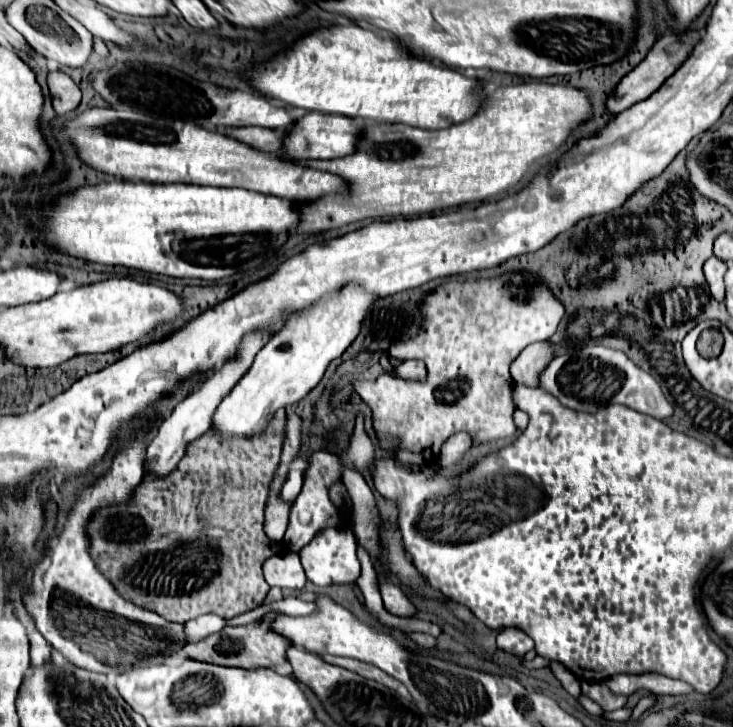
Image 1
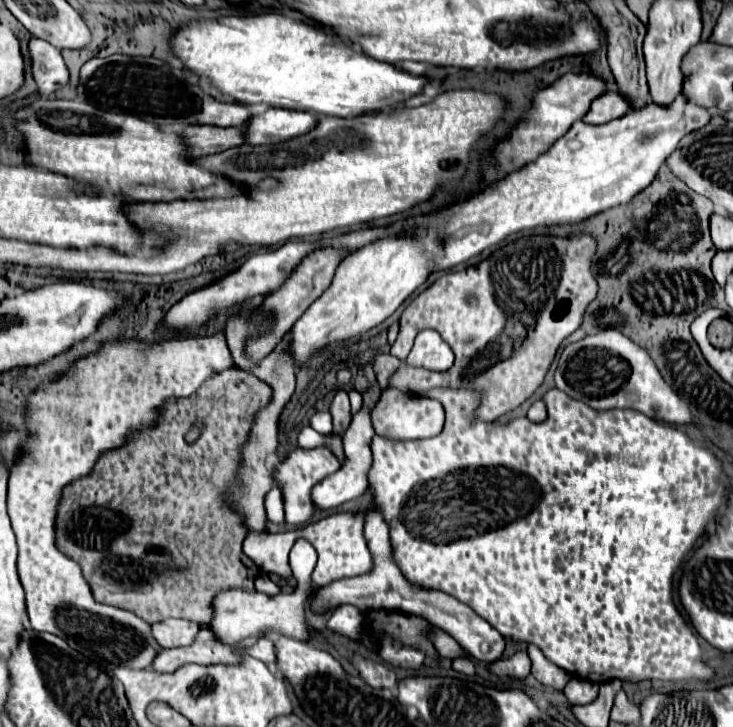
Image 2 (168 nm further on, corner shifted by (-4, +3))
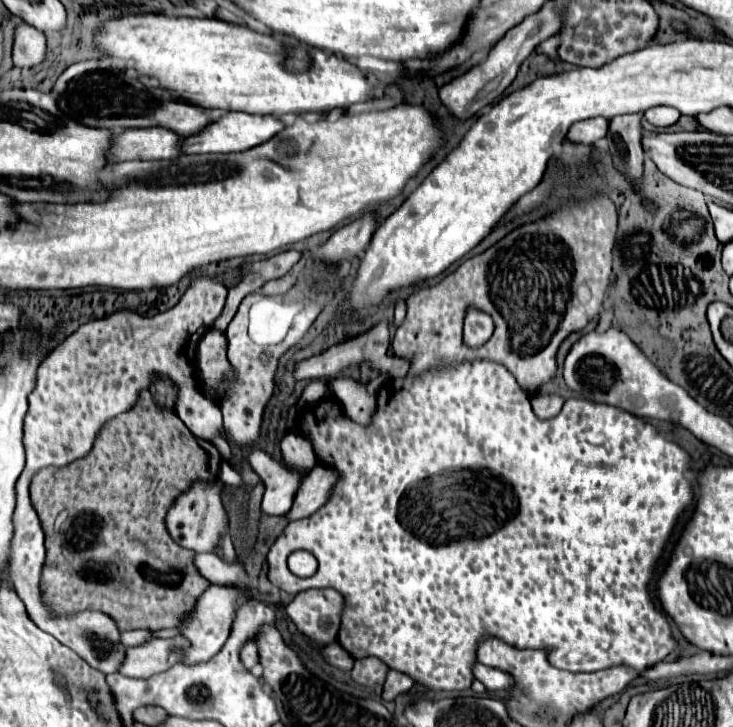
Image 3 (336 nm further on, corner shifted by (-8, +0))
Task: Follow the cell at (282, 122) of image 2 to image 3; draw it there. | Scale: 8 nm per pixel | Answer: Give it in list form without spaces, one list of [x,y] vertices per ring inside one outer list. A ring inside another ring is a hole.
[[[227,113],[227,115],[211,121],[199,133],[193,133],[193,135],[181,139],[181,153],[187,155],[187,153],[237,153],[237,151],[247,151],[251,147],[257,147],[257,145],[269,141],[283,127],[285,127],[285,123],[271,117],[271,115]]]

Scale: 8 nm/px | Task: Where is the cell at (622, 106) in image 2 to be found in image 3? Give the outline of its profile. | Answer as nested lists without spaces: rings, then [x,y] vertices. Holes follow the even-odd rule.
[[[595,117],[595,119],[585,119],[579,123],[573,123],[573,127],[569,129],[569,135],[565,139],[569,139],[571,143],[585,143],[585,145],[593,145],[599,139],[605,137],[609,127],[609,121],[605,117]]]

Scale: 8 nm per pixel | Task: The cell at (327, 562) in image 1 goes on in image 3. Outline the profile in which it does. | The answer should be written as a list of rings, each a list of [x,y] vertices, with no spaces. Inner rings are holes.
[[[475,359],[461,361],[461,365],[435,365],[417,377],[407,375],[403,379],[387,381],[377,391],[377,411],[373,413],[369,427],[349,419],[341,403],[329,397],[305,405],[297,421],[297,429],[311,441],[319,463],[337,471],[337,483],[319,511],[301,521],[291,521],[289,533],[281,533],[271,545],[267,553],[267,579],[289,595],[297,595],[299,591],[311,587],[333,587],[339,591],[347,607],[343,607],[337,641],[353,659],[371,655],[383,657],[391,669],[409,675],[415,683],[427,689],[465,691],[475,679],[471,671],[477,663],[475,651],[479,641],[485,637],[497,637],[517,649],[543,647],[549,651],[549,661],[567,671],[599,671],[625,663],[641,673],[643,669],[663,661],[675,649],[677,643],[673,641],[663,611],[649,593],[649,583],[653,581],[657,559],[673,531],[673,525],[677,523],[677,517],[693,505],[695,491],[693,483],[685,477],[685,471],[689,471],[689,455],[685,449],[661,437],[649,423],[617,407],[577,397],[567,399],[557,417],[543,421],[533,413],[527,393],[507,367],[489,359]],[[299,549],[313,553],[319,563],[317,573],[309,579],[295,577],[287,567],[287,557]]]

